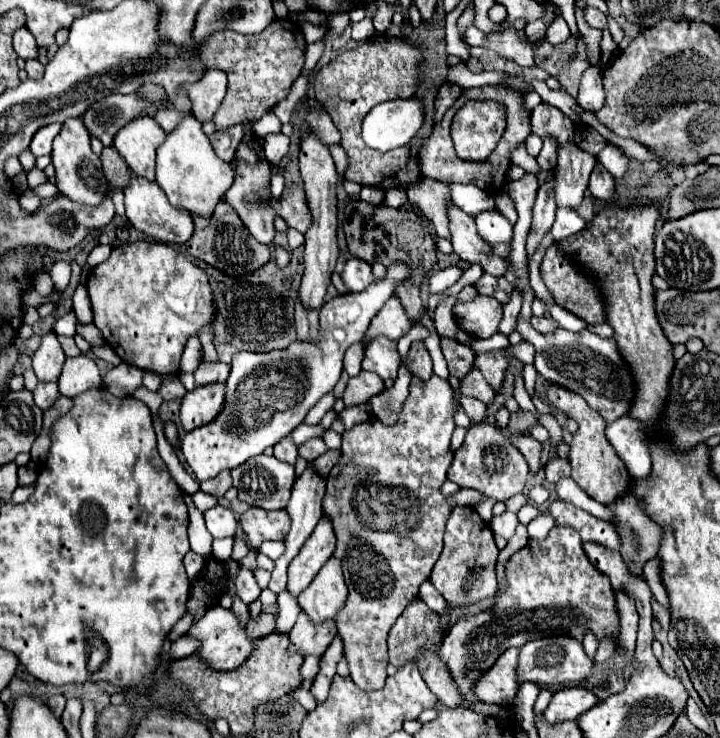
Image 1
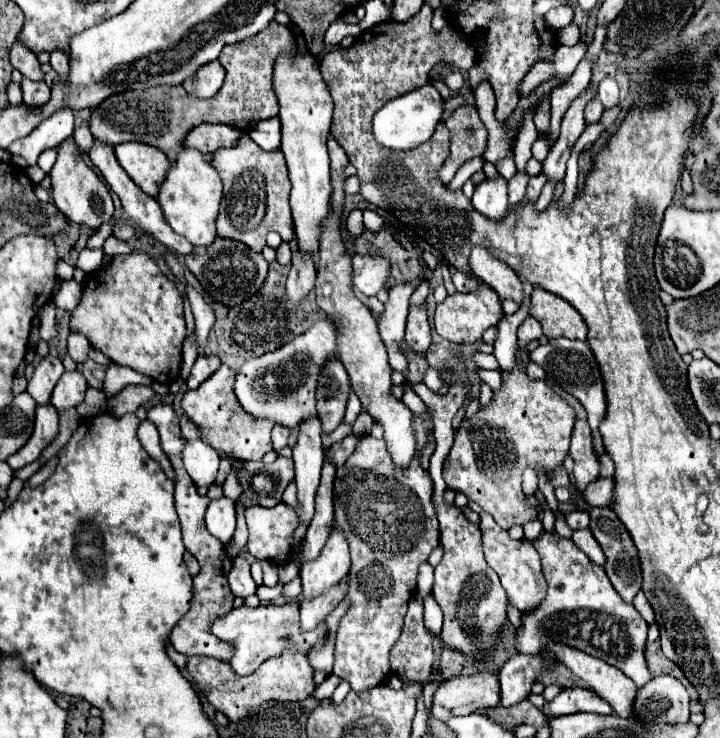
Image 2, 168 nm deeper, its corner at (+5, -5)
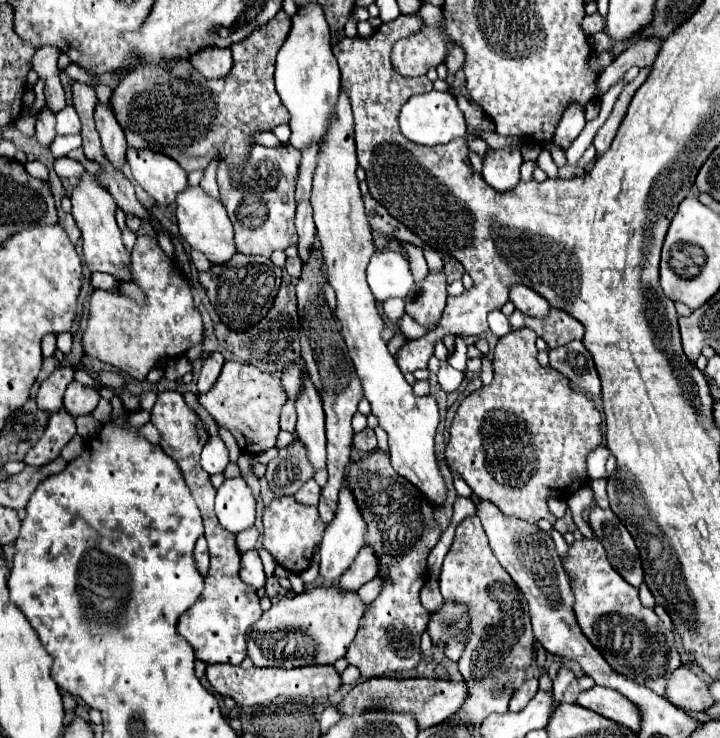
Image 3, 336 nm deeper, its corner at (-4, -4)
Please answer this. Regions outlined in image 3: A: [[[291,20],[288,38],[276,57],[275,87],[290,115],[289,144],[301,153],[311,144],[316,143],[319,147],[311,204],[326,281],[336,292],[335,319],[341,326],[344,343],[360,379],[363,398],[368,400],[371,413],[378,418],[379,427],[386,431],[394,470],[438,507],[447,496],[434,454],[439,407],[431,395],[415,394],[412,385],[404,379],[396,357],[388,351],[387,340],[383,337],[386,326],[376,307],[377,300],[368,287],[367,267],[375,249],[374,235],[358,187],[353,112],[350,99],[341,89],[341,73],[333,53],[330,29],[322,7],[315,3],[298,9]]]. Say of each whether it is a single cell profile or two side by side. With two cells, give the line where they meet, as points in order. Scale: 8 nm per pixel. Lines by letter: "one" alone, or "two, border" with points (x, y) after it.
A: two, border (342, 90), (338, 94), (334, 114), (329, 121), (329, 127), (319, 147)

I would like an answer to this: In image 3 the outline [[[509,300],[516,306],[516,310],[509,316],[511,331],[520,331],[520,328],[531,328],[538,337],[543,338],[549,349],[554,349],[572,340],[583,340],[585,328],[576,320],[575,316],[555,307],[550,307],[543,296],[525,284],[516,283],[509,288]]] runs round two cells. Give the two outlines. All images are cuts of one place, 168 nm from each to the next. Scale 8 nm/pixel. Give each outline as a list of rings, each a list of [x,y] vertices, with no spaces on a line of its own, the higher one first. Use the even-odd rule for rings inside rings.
[[[516,283],[509,288],[509,300],[516,306],[516,310],[537,319],[544,319],[551,308],[543,296],[521,283]]]
[[[551,307],[544,319],[527,316],[520,310],[514,310],[509,316],[511,331],[520,331],[520,328],[531,328],[538,337],[543,338],[549,349],[554,349],[572,340],[583,340],[585,328],[568,312]]]

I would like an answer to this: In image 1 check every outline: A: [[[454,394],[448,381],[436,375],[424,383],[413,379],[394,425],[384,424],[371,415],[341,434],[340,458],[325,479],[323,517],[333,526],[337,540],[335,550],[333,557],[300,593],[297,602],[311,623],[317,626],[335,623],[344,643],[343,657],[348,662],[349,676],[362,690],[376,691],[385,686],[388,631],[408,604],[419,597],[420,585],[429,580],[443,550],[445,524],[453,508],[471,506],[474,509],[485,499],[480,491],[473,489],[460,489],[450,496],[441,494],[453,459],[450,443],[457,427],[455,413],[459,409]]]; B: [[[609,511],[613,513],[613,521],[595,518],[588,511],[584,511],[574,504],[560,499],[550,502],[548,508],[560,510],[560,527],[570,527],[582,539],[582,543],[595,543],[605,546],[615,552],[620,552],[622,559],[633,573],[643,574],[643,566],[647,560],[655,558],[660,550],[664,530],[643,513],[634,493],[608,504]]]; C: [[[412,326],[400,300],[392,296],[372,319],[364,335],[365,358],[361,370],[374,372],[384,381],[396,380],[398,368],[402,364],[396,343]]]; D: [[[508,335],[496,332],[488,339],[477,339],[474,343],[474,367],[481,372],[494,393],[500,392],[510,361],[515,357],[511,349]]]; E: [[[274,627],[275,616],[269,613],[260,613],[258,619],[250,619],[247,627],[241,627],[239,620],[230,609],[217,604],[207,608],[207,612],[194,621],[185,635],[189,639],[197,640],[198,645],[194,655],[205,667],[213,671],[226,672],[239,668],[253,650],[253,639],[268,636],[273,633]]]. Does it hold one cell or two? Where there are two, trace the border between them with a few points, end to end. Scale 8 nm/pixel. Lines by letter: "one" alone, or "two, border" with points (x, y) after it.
A: two, border (333, 557), (340, 563), (343, 579), (348, 591), (346, 602), (334, 621)
B: two, border (613, 521), (612, 523), (622, 539), (620, 551)
C: two, border (396, 341), (386, 335), (379, 334), (365, 344)
D: two, border (508, 347), (491, 350), (475, 352)
E: one

